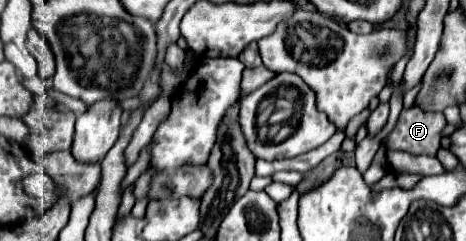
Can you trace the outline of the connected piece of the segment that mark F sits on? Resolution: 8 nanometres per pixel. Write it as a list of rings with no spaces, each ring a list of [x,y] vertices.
[[[411,105],[401,111],[397,125],[385,137],[385,147],[387,151],[399,149],[413,155],[437,155],[443,125],[447,125],[443,113],[423,111],[419,105]]]

